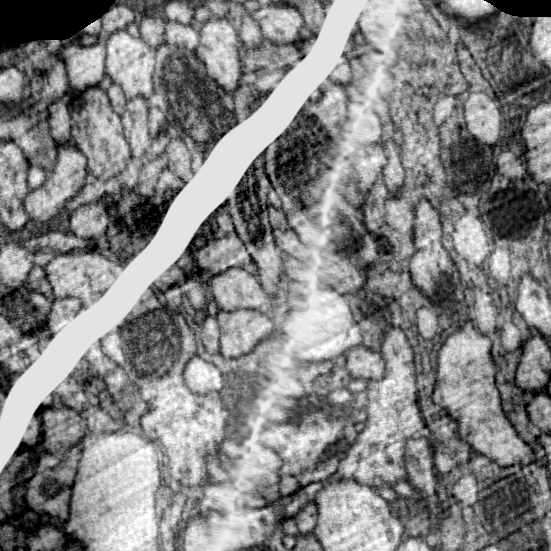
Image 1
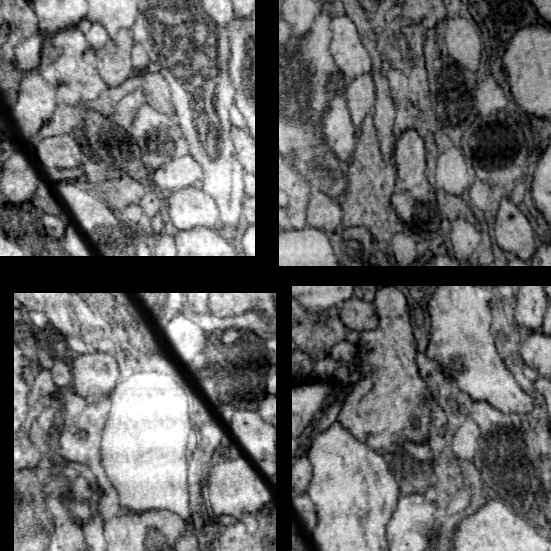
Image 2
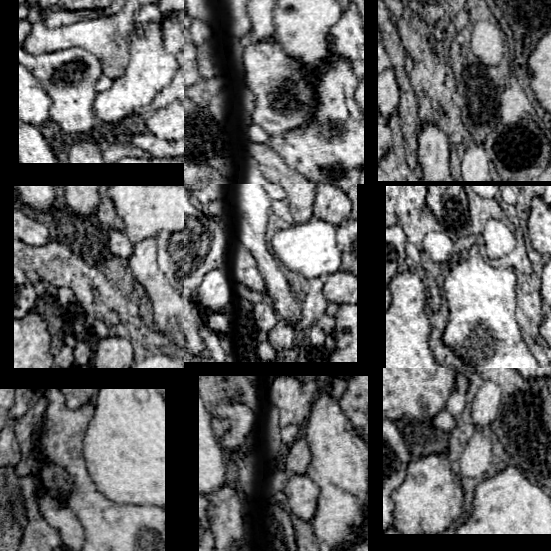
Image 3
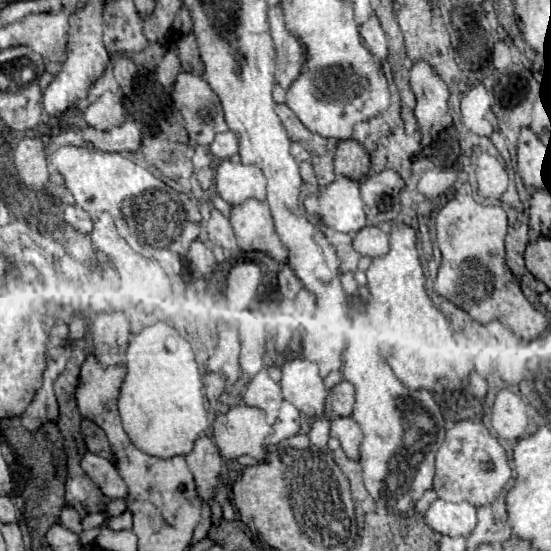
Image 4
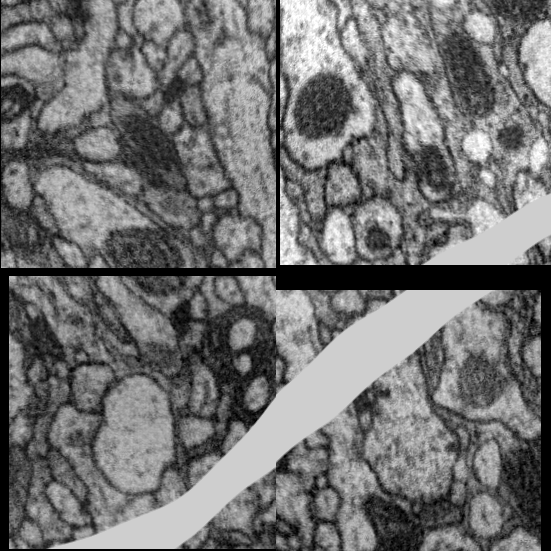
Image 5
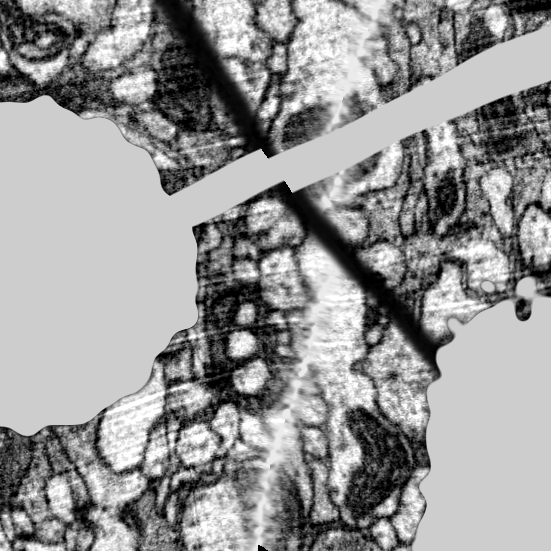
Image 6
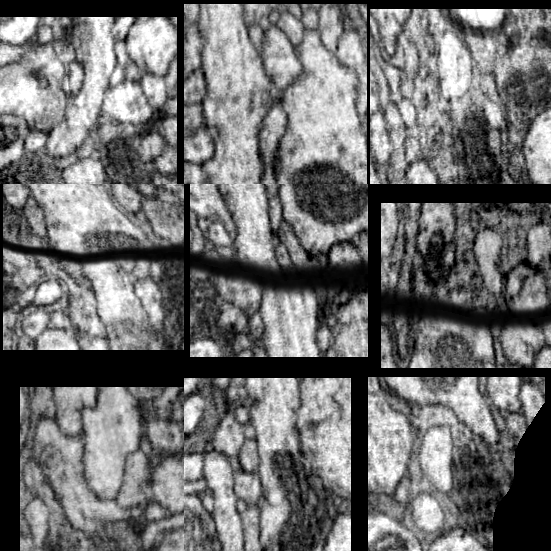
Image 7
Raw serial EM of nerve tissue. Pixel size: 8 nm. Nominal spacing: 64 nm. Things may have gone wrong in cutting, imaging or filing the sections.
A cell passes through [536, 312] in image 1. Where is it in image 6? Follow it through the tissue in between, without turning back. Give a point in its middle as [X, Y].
[538, 240]

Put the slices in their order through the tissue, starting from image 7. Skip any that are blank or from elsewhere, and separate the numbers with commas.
7, 6, 5, 4, 3, 2, 1

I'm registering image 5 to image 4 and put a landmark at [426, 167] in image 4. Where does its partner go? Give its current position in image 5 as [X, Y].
[417, 204]

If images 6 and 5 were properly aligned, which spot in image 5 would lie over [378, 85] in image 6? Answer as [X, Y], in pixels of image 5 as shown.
[356, 63]

